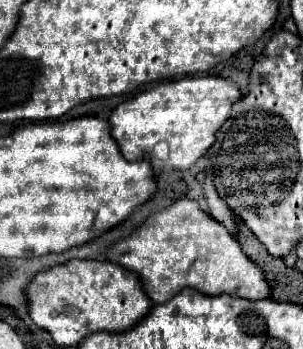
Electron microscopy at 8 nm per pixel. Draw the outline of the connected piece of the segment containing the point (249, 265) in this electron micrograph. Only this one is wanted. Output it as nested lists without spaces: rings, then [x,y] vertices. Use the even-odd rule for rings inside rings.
[[[185,197],[177,199],[169,209],[151,215],[131,237],[117,241],[109,249],[107,259],[139,273],[143,289],[157,305],[167,303],[187,287],[209,297],[223,293],[247,299],[271,297],[271,285],[265,281],[259,265],[241,251],[239,241],[195,201]]]

